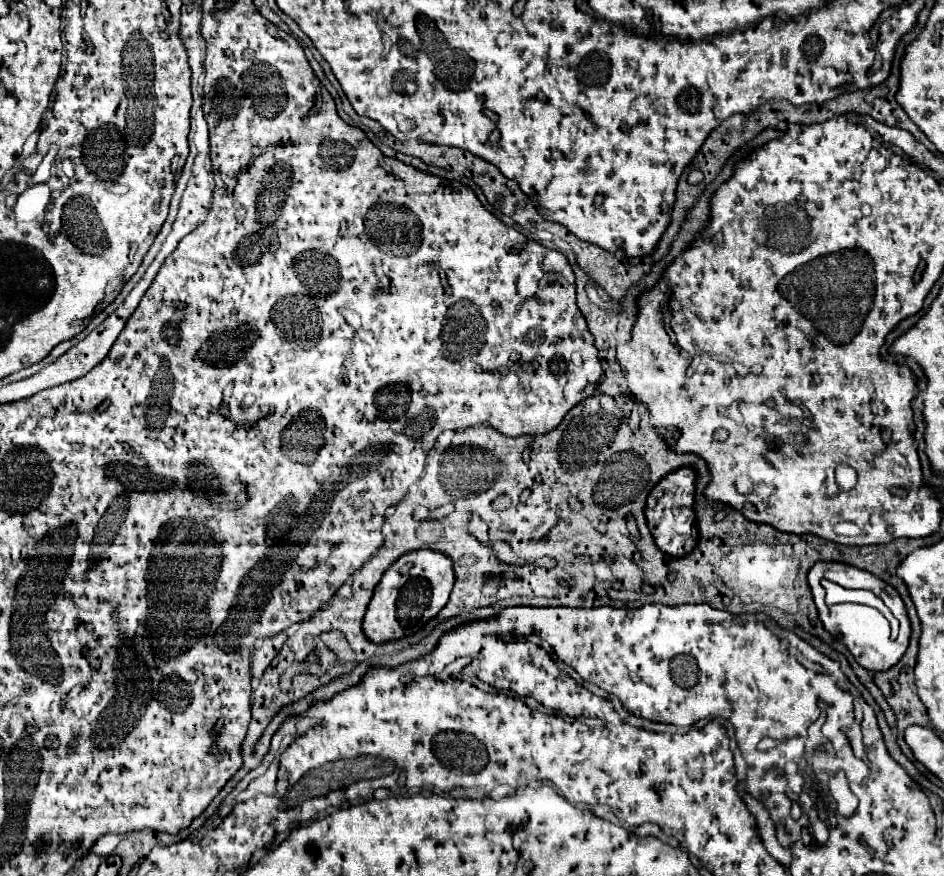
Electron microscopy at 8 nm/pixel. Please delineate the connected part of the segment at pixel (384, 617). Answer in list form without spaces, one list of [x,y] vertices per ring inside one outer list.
[[[421,548],[421,550],[411,550],[403,554],[399,560],[395,560],[387,572],[383,574],[381,582],[375,588],[375,594],[369,602],[365,620],[363,620],[363,630],[365,636],[375,642],[387,642],[395,638],[403,638],[419,630],[427,620],[439,614],[439,610],[447,604],[451,588],[455,582],[455,572],[453,572],[453,562],[447,558],[447,554],[431,550],[431,548]]]

